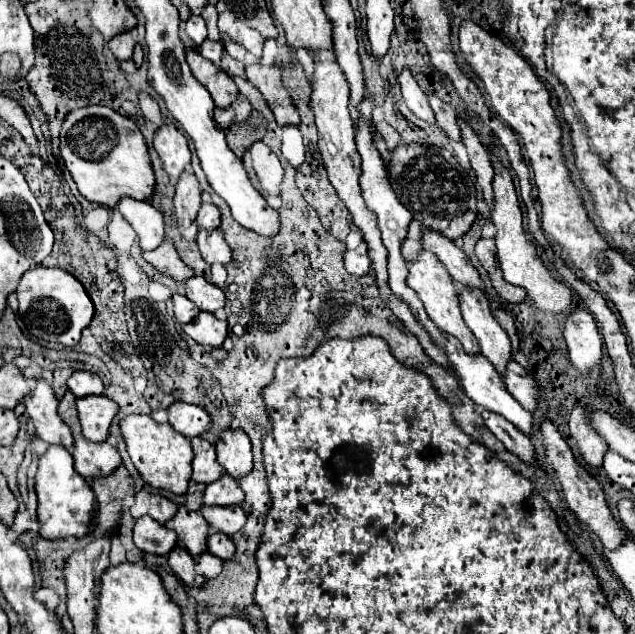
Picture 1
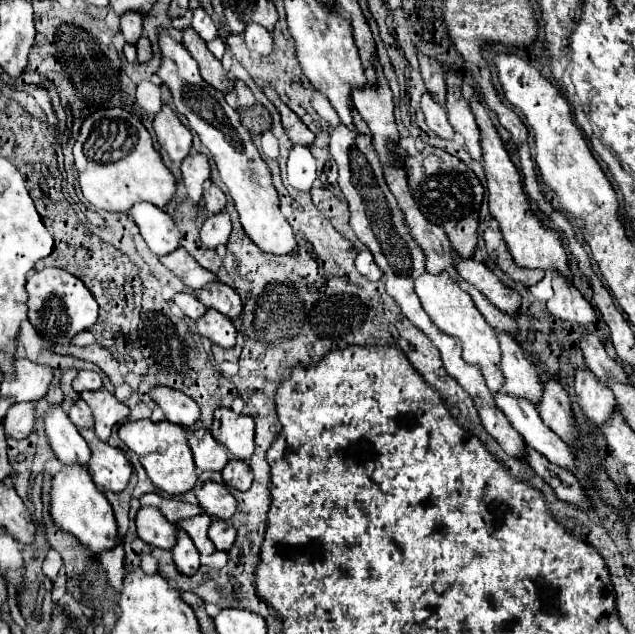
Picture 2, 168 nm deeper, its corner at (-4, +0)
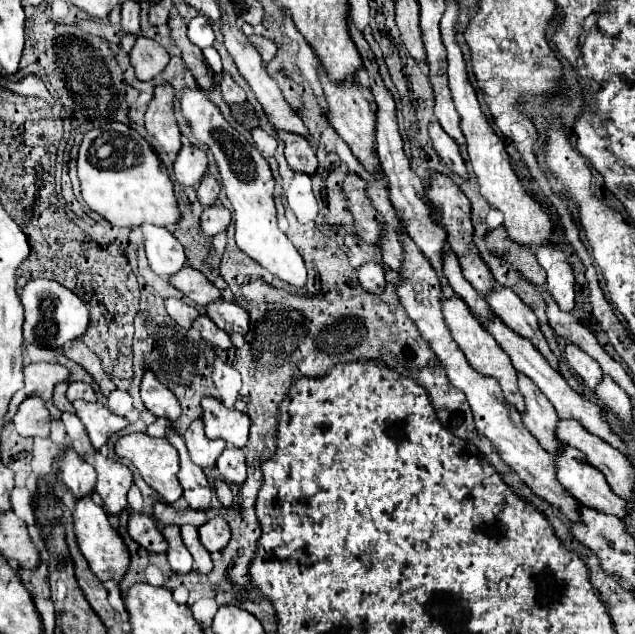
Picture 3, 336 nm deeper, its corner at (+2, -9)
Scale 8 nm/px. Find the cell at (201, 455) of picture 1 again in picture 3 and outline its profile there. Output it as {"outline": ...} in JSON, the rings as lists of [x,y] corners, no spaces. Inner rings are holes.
{"outline":[[[201,418],[189,426],[189,430],[183,434],[183,438],[185,438],[191,460],[201,468],[213,468],[225,448],[225,442],[205,438]]]}

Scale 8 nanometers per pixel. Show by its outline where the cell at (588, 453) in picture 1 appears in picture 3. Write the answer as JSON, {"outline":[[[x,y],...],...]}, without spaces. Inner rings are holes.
{"outline":[[[569,344],[565,348],[565,358],[567,358],[567,364],[571,366],[571,370],[575,372],[575,376],[591,392],[595,392],[597,384],[603,380],[603,372],[597,366],[597,362],[593,362],[593,358],[589,358],[587,354],[583,354],[583,350],[577,350],[577,346],[569,346]]]}

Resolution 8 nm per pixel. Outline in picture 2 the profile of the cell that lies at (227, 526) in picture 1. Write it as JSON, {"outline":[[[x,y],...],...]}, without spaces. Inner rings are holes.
{"outline":[[[203,481],[195,489],[195,497],[207,515],[225,519],[225,521],[231,519],[231,515],[235,513],[235,507],[237,507],[237,501],[231,495],[231,491],[225,485],[215,483],[215,481]]]}

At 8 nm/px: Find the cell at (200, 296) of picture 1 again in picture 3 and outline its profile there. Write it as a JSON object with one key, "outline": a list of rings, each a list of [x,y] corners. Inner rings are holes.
{"outline":[[[215,300],[203,308],[205,308],[205,314],[227,334],[233,334],[233,332],[245,334],[249,330],[249,314],[235,302]]]}

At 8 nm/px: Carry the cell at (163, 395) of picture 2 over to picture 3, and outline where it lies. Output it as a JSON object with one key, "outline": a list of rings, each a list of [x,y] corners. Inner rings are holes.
{"outline":[[[145,372],[141,382],[141,400],[145,408],[159,418],[167,418],[169,422],[175,422],[181,416],[181,406],[177,398],[173,398],[173,392],[169,392],[153,374]]]}

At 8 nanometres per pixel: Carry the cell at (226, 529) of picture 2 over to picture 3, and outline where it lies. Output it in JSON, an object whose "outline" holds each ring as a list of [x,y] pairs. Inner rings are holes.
{"outline":[[[213,518],[199,528],[199,538],[209,552],[219,552],[229,542],[229,526],[221,518]]]}

